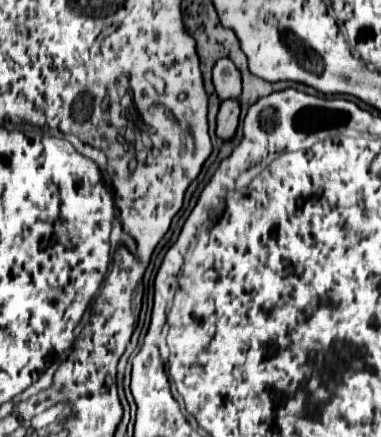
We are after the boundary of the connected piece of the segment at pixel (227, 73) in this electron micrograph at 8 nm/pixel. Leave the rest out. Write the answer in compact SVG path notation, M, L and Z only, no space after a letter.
M221 58L213 68L213 84L219 100L241 96L241 74L229 58Z

